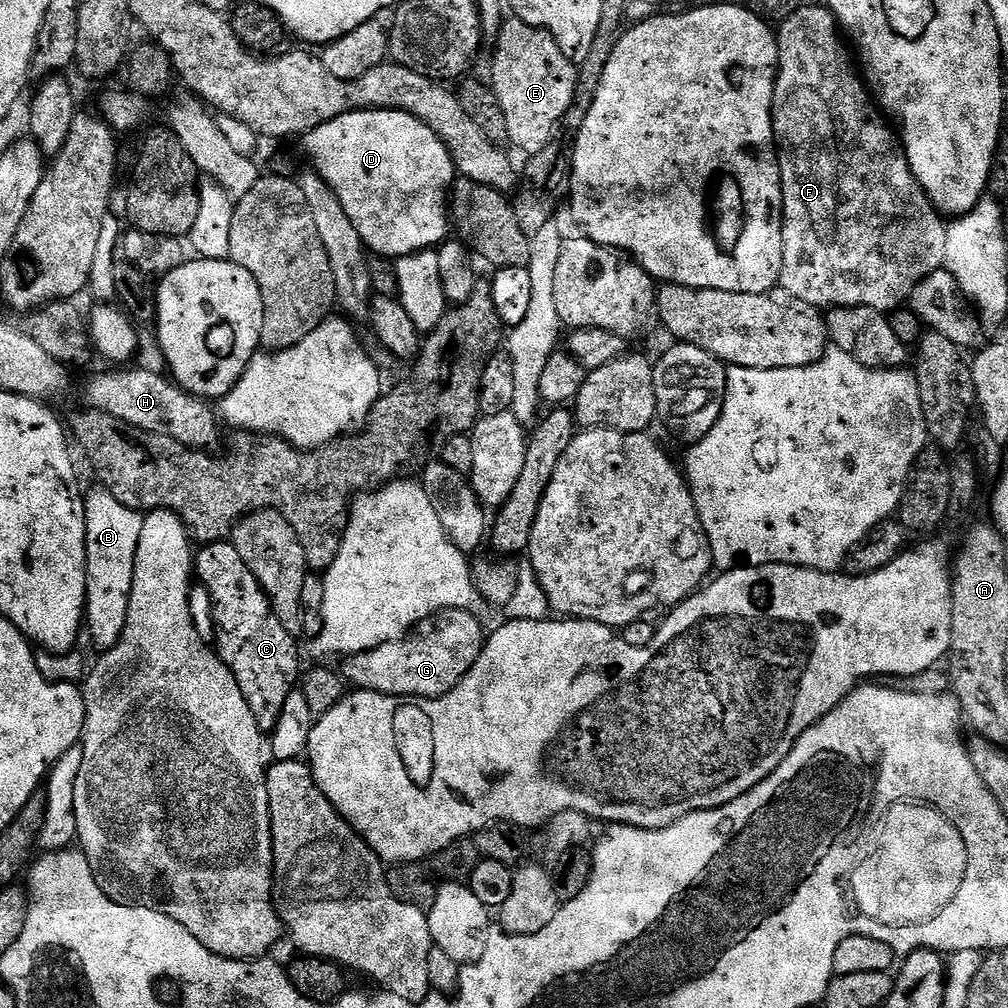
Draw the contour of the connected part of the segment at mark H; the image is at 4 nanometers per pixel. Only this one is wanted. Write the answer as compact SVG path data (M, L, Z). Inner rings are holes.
M132 366L129 372L112 371L116 372L98 373L85 386L87 407L98 408L138 430L174 438L187 448L204 450L212 446L208 444L214 443L219 438L221 421L218 419L217 409L213 405L211 408L205 397L197 396L195 392L187 392L175 379L167 375L159 376L138 366Z

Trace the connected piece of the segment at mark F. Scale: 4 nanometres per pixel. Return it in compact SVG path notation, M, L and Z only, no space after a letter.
M827 6L800 8L783 17L781 24L784 25L778 28L780 67L776 73L776 89L772 99L772 129L776 139L776 155L780 161L780 185L784 195L784 229L782 230L784 265L779 287L794 294L794 298L802 298L802 302L810 302L810 306L821 310L866 306L885 314L890 313L911 301L914 286L918 286L922 278L944 268L948 224L945 217L933 206L932 199L924 193L922 186L914 178L908 165L908 156L898 143L893 125L884 124L885 117L881 109L874 103L857 65L856 68L852 65L852 60L848 57L843 42L840 41L842 29L836 22L836 15Z

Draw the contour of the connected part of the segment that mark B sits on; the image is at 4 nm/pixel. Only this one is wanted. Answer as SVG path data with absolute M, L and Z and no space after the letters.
M102 486L87 489L84 496L84 513L86 514L86 602L84 619L86 636L92 639L97 653L109 652L122 638L126 630L126 614L130 610L130 590L134 586L134 558L138 554L138 538L142 538L144 516L130 506L122 506L114 494Z

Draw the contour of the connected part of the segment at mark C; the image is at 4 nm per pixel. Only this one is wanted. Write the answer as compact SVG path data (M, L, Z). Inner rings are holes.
M230 542L203 545L195 553L194 572L199 583L200 580L204 583L204 588L208 591L209 598L212 599L212 616L216 619L214 644L218 649L220 659L234 674L250 710L256 716L258 726L262 730L275 728L286 698L297 687L302 676L300 652L296 649L297 637L291 636L286 630L286 626L282 626L282 622L278 622L276 612L272 608L268 596L262 590L258 578L254 578L250 566L246 566L246 562L242 562L242 554L238 554L238 550Z

